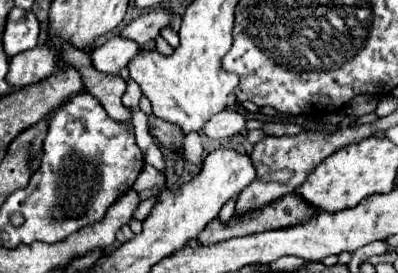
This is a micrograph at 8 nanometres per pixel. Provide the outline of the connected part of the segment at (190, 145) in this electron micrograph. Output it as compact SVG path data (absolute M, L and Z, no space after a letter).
M191 132L186 135L183 145L183 153L185 158L193 164L202 167L203 146L201 137L197 132Z

